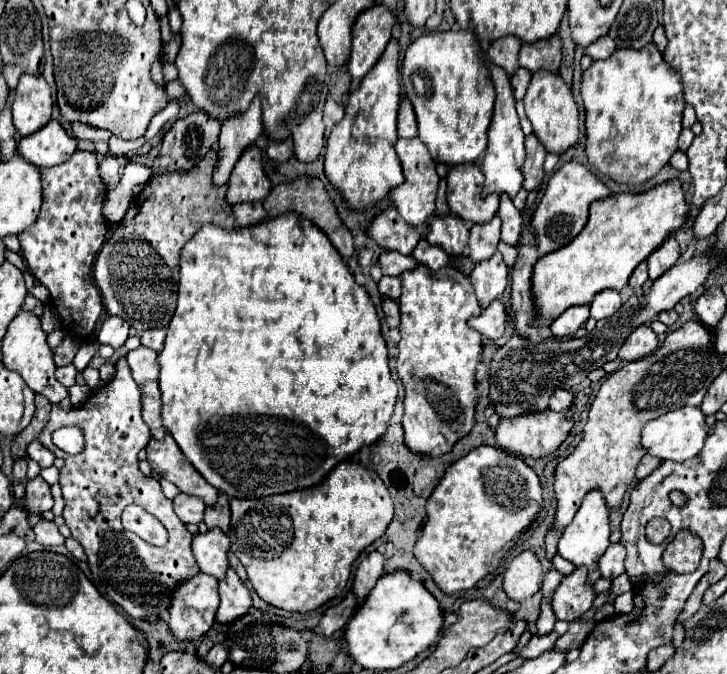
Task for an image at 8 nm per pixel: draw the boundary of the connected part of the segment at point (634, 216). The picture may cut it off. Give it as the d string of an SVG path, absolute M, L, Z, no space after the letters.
M681 179L665 181L643 193L613 193L595 201L585 231L555 253L543 255L533 269L533 299L537 301L535 325L549 325L573 305L589 305L603 289L623 289L633 269L671 233L685 225L687 211Z

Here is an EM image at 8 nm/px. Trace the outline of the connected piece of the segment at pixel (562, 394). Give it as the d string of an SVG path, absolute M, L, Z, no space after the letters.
M555 389L549 397L549 409L551 411L565 411L571 407L571 399L573 399L573 393L563 391L563 389Z

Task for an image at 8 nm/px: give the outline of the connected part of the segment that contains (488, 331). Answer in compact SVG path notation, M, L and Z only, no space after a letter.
M497 299L493 301L487 309L481 311L479 317L471 317L469 319L469 325L479 331L485 339L489 341L495 341L499 339L503 333L505 333L505 327L507 327L507 313L505 313L505 307L503 303Z

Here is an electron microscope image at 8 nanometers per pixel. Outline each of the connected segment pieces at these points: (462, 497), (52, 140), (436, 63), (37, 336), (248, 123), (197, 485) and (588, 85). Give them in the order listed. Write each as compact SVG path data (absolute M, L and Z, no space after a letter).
M481 445L455 461L443 475L427 501L427 521L415 545L417 561L429 571L443 593L459 593L477 585L485 575L493 573L507 551L517 543L523 531L533 523L543 507L543 489L537 473L517 455L499 447Z
M51 119L37 133L23 137L17 145L17 153L31 165L55 167L65 163L77 151L77 143L65 133L65 129Z
M435 31L419 37L405 51L401 79L417 113L419 137L431 157L449 167L479 161L487 145L495 89L477 35L473 31Z
M19 311L19 315L11 321L11 325L9 325L9 329L7 329L7 333L5 333L3 341L1 341L1 363L7 369L17 371L33 393L43 395L51 403L61 403L61 399L67 397L67 389L55 379L53 351L47 345L47 339L45 337L47 335L41 329L39 317L35 317L33 313Z
M253 99L249 111L241 117L227 119L221 125L218 139L217 165L213 171L213 185L225 185L235 167L235 161L241 157L247 145L251 145L263 133L261 123L261 101Z
M167 437L163 441L151 439L147 445L147 461L151 463L155 475L171 481L177 485L177 489L185 495L195 495L205 501L205 505L215 505L219 491L213 489L195 469L189 465L181 449L177 449L177 443L173 437Z
M655 43L639 51L615 49L613 57L593 61L591 67L583 71L581 99L587 115L585 151L589 157L589 165L603 175L611 175L611 179L615 179L617 183L625 183L631 187L645 183L647 179L657 175L677 151L677 137L683 129L681 115L685 109L681 77L677 77L677 73L673 73L673 69L665 65L665 59L661 57L661 51L655 47Z

